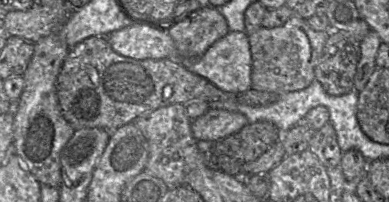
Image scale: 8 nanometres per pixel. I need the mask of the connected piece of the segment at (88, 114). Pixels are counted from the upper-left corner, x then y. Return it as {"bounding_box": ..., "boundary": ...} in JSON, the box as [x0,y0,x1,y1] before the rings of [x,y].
{"bounding_box":[56,36,280,132],"boundary":[[[99,36],[87,38],[70,48],[57,78],[56,94],[63,117],[75,130],[98,127],[110,132],[141,115],[172,104],[237,101],[242,105],[264,107],[276,102],[280,95],[253,89],[240,94],[224,92],[179,62],[122,56],[111,48],[106,37]]]}

